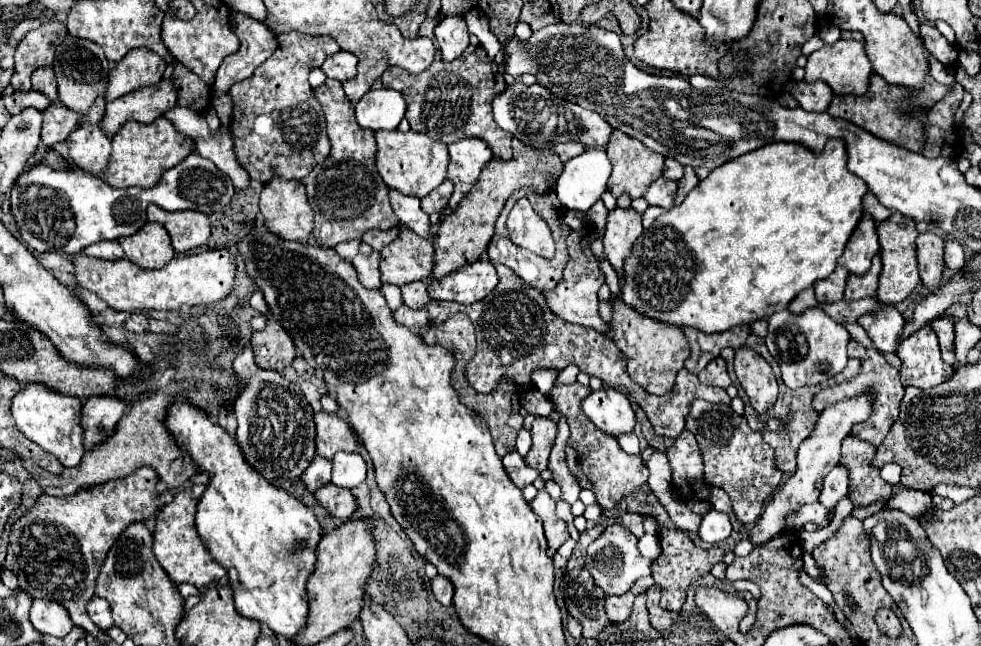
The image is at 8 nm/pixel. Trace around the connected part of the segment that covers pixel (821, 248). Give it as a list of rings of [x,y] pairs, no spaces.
[[[829,138],[823,152],[819,152],[819,154],[815,154],[813,150],[809,150],[797,142],[765,144],[759,150],[743,154],[741,158],[735,158],[733,162],[727,162],[725,166],[719,166],[717,170],[713,170],[705,180],[701,180],[693,188],[693,192],[687,194],[687,198],[679,206],[673,206],[671,210],[661,214],[649,230],[643,230],[641,238],[637,238],[629,258],[625,260],[625,284],[621,282],[621,292],[623,292],[621,298],[629,306],[633,306],[637,312],[641,312],[649,318],[677,324],[677,326],[693,326],[707,334],[723,332],[723,330],[729,330],[739,324],[751,324],[755,320],[767,318],[771,312],[785,310],[787,304],[801,290],[813,286],[813,282],[817,282],[821,278],[827,278],[835,270],[837,258],[843,254],[847,240],[851,238],[853,230],[857,228],[859,220],[863,218],[863,212],[865,212],[863,198],[867,192],[869,192],[869,186],[861,178],[857,178],[853,172],[847,170],[847,148],[845,148],[843,138]]]

